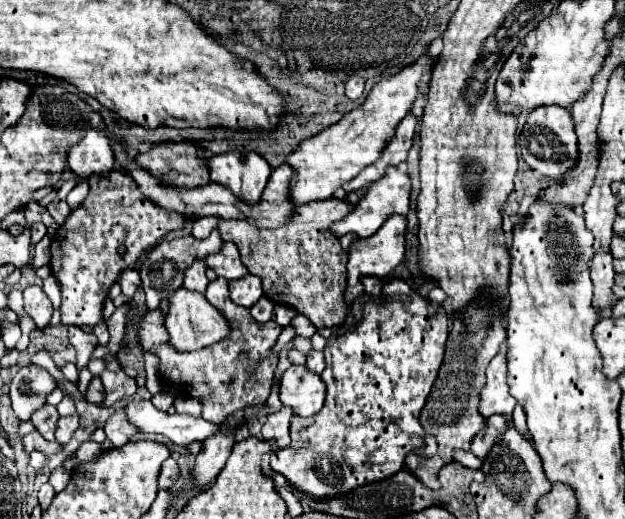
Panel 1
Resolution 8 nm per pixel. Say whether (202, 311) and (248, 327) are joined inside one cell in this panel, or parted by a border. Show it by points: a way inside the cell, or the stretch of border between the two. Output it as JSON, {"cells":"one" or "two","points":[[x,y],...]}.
{"cells":"two","points":[[195,351],[226,339],[230,331],[229,322],[222,316],[221,312],[218,312],[217,308],[214,308],[209,303],[205,294]]}

